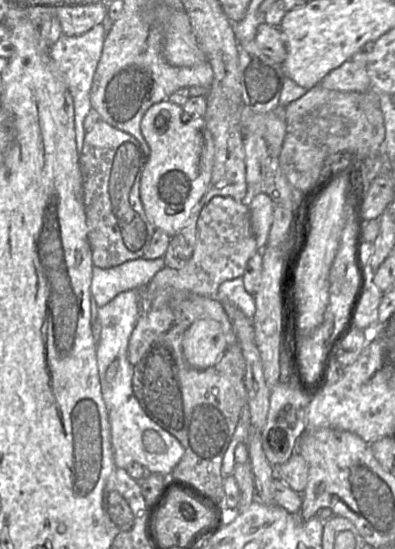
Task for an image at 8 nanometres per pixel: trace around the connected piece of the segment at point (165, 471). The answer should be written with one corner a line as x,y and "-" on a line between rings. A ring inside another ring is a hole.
130,289
119,293
104,306
98,307
97,320
101,326
101,333
96,346
98,373
102,397
106,404
109,415
111,443
116,466
127,469
130,463
137,462
146,469
147,473
159,473
164,476
168,476
182,459
185,452
184,447
176,437
159,426
145,413
139,404
138,399
134,395
132,386
134,366
128,360
128,344
132,331
139,317
139,297
140,290
-
147,430
152,430
159,434
166,446
166,450
164,452
149,452
145,449
142,438
144,432

